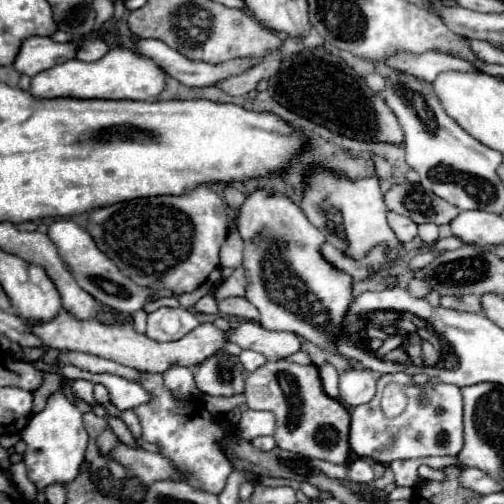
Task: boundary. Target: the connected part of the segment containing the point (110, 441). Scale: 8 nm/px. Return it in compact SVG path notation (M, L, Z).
M105 430L99 438L97 438L97 448L101 454L107 454L115 444L119 444L119 438L111 432L111 430Z

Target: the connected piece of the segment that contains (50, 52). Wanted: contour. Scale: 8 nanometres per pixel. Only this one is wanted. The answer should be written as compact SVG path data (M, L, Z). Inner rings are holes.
M31 36L21 42L21 48L15 56L13 68L19 74L35 76L43 70L53 68L55 64L61 64L63 60L75 58L77 44L59 44L53 42L51 38L41 38L41 36Z

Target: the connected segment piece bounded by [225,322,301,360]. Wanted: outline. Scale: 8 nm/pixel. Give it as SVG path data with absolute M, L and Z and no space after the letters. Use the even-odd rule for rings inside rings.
M241 322L225 332L227 342L235 342L241 348L251 348L265 354L269 360L287 358L301 348L299 338L293 332L271 332L257 322Z

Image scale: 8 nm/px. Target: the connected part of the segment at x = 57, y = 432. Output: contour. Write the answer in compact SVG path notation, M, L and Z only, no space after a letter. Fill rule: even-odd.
M57 390L47 396L45 408L39 414L33 414L27 428L21 432L21 438L27 442L27 450L23 454L27 476L39 490L53 482L69 484L79 474L87 450L87 432L83 428L81 416L83 414L65 396L65 392Z

